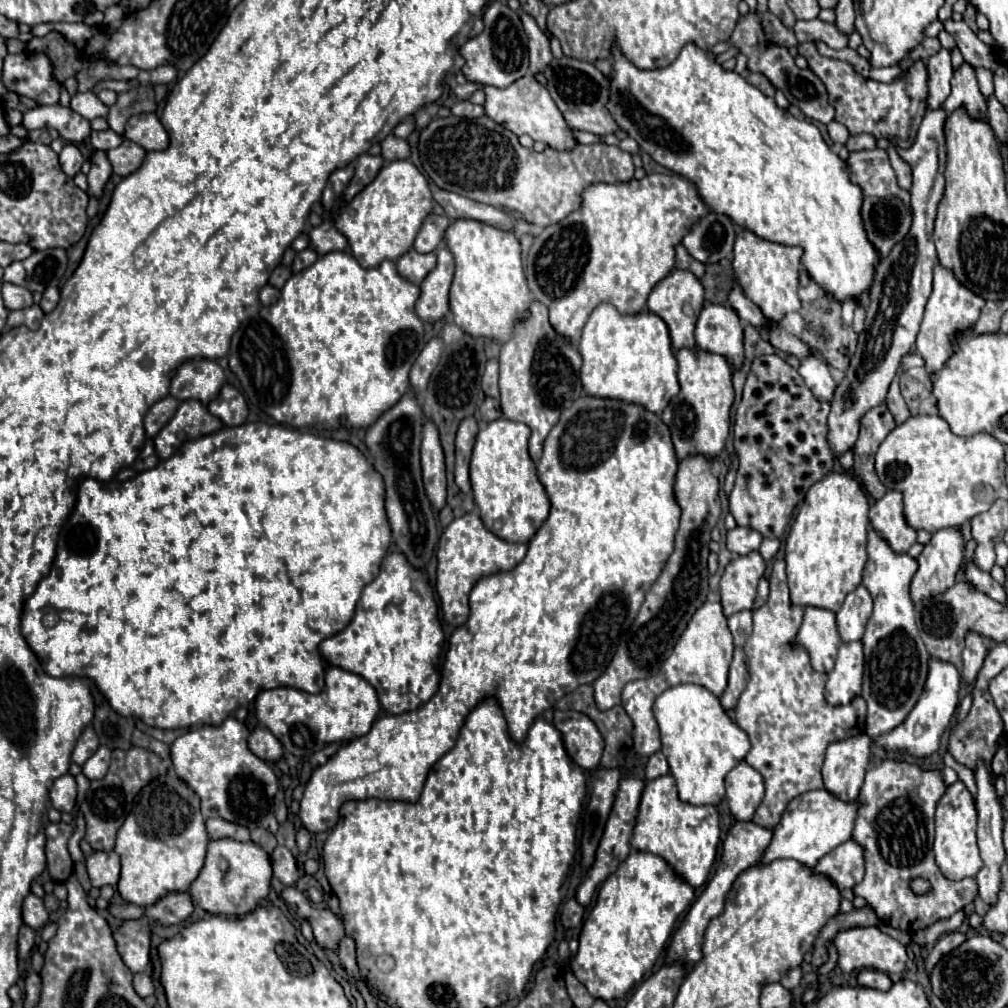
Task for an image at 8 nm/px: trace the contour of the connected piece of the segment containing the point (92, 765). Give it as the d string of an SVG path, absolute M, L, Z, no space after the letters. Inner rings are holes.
M101 745L97 749L97 753L93 753L93 757L89 757L89 761L83 765L83 773L87 779L97 779L97 777L103 777L107 773L107 767L109 767L109 761L111 761L111 751Z

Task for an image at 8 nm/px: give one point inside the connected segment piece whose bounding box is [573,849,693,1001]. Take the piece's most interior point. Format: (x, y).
(642, 900)

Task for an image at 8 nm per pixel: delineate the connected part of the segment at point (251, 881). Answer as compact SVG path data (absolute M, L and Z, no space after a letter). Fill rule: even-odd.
M217 839L207 845L205 865L191 883L189 895L193 903L213 915L245 915L269 895L271 875L271 859L259 845L251 841L239 843L233 839Z

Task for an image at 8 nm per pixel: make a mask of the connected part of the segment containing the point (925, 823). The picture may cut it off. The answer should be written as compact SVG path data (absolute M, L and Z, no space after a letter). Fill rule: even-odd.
M891 759L867 771L859 793L859 809L851 839L865 851L865 877L853 887L853 893L863 897L883 923L907 933L951 917L977 897L975 879L949 881L933 861L933 819L943 793L945 783L939 771L923 771L917 765ZM913 877L927 879L931 883L931 893L915 895L909 889L909 879Z

